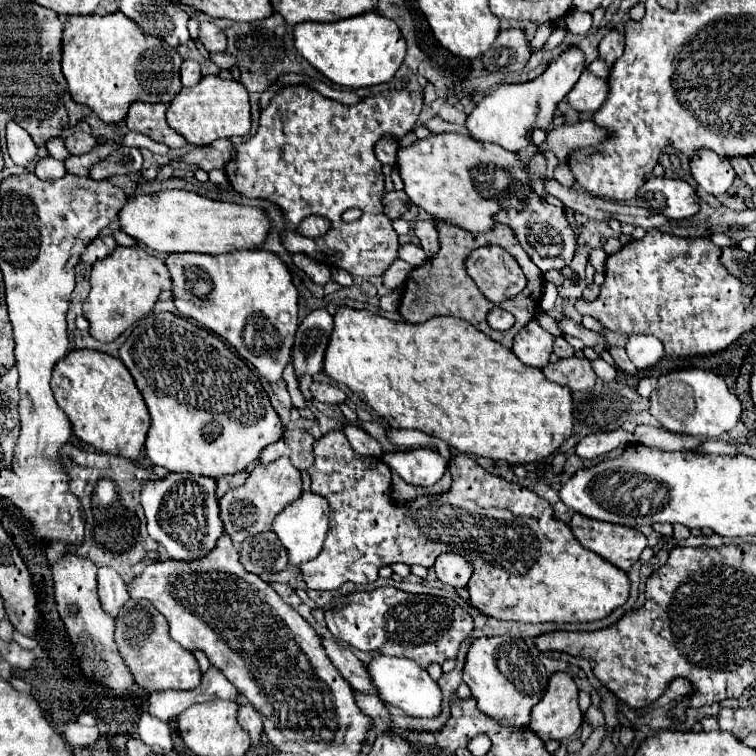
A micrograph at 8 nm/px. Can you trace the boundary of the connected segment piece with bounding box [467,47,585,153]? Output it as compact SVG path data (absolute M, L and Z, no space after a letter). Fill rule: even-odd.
M571 47L565 51L565 55L553 61L537 79L519 85L501 85L497 91L485 95L473 109L473 113L467 117L467 129L471 137L483 143L501 145L503 149L515 153L525 149L531 143L533 129L545 129L553 123L553 115L557 111L559 101L563 101L565 95L573 89L583 69L583 51Z

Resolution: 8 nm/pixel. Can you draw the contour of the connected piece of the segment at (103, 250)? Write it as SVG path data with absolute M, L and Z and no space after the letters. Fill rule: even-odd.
M97 237L95 241L91 241L83 255L81 255L81 261L85 263L95 263L95 261L101 261L105 259L109 253L113 253L117 247L117 241L113 237Z

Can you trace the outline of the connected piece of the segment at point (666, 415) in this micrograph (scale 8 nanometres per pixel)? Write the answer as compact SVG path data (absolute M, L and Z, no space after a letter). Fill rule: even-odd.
M681 369L659 377L657 389L649 397L649 413L671 433L715 439L737 425L741 417L741 403L733 393L729 393L719 375L701 369Z

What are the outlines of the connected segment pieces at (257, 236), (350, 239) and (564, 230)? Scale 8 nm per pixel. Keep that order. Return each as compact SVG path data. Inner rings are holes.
M171 189L153 195L127 197L117 213L119 229L145 247L159 253L227 253L233 249L255 249L269 233L269 219L263 209L237 203L213 201L193 191Z
M289 85L275 95L275 99L265 111L261 111L261 125L257 135L235 149L235 157L225 165L225 175L237 193L249 199L267 199L281 207L285 217L281 241L289 253L305 253L327 267L345 269L349 275L355 277L379 277L397 259L399 243L391 219L383 213L383 173L381 163L375 159L373 147L387 133L399 139L407 135L415 127L415 121L421 113L421 105L421 93L409 91L379 93L359 101L357 105L343 105L339 101L323 97L321 93L305 85ZM353 207L361 209L361 219L345 223L341 215ZM309 215L329 219L329 231L317 239L297 235L293 229Z
M529 193L523 199L523 209L501 209L493 219L497 219L497 223L509 225L517 237L517 241L521 243L521 247L525 249L525 253L531 257L531 261L541 269L541 273L547 273L551 269L565 269L577 249L577 241L575 241L575 233L565 217L565 211L559 207L553 207L549 203L545 203L543 199L539 199L537 193Z

